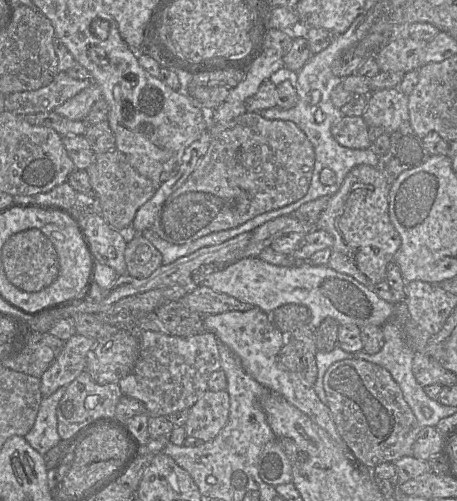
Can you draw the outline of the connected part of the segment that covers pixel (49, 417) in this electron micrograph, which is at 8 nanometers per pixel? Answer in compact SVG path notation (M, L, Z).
M62 386L51 396L42 398L35 422L24 436L28 444L42 456L61 440L57 430L56 410L66 387Z

